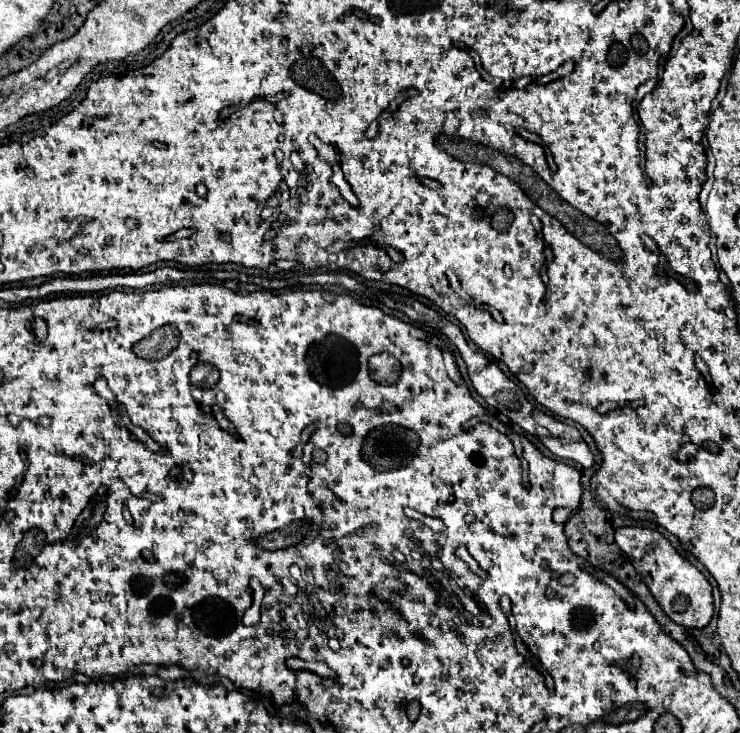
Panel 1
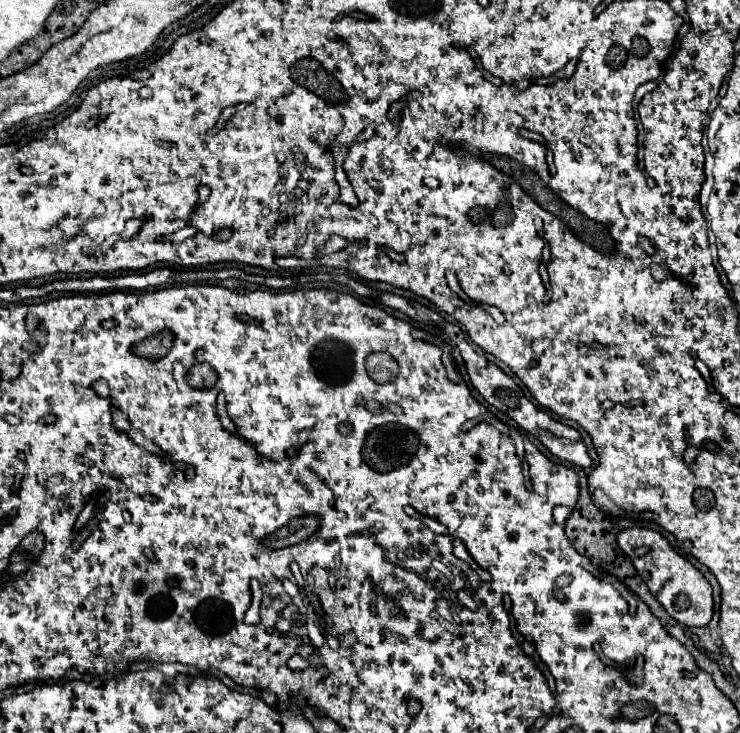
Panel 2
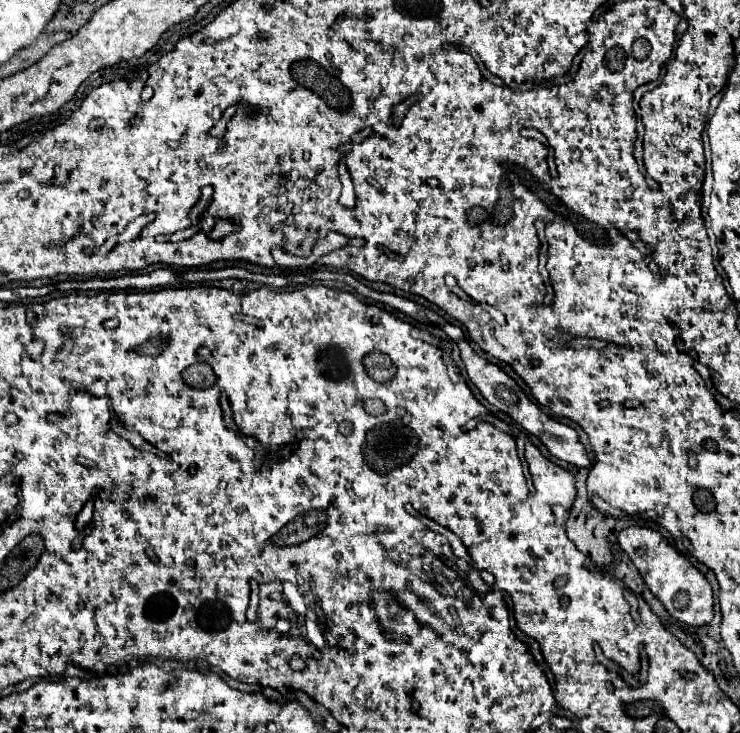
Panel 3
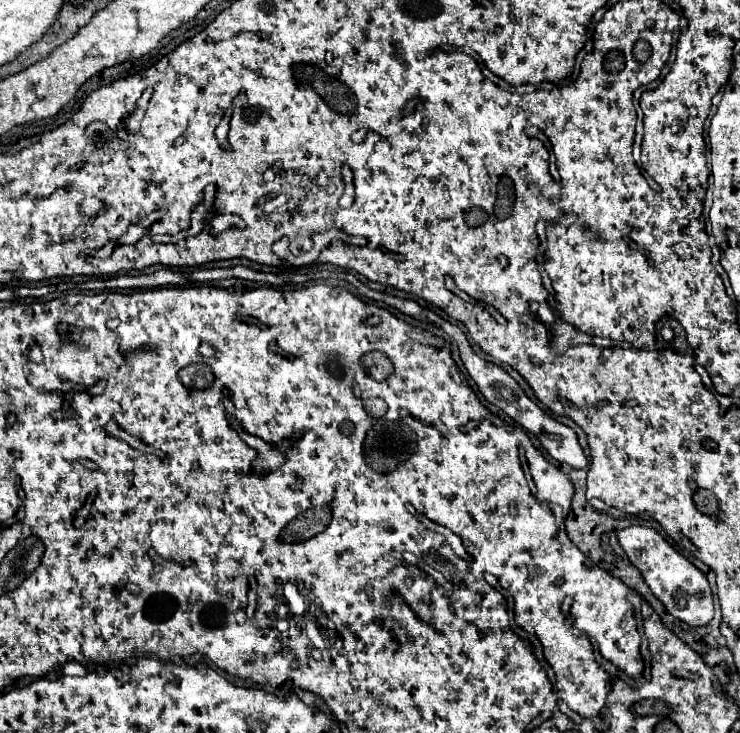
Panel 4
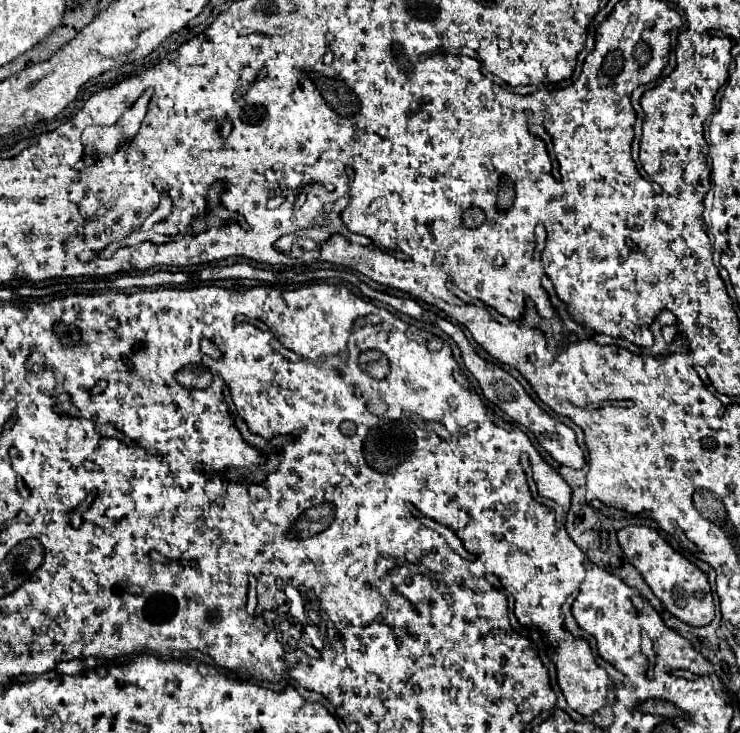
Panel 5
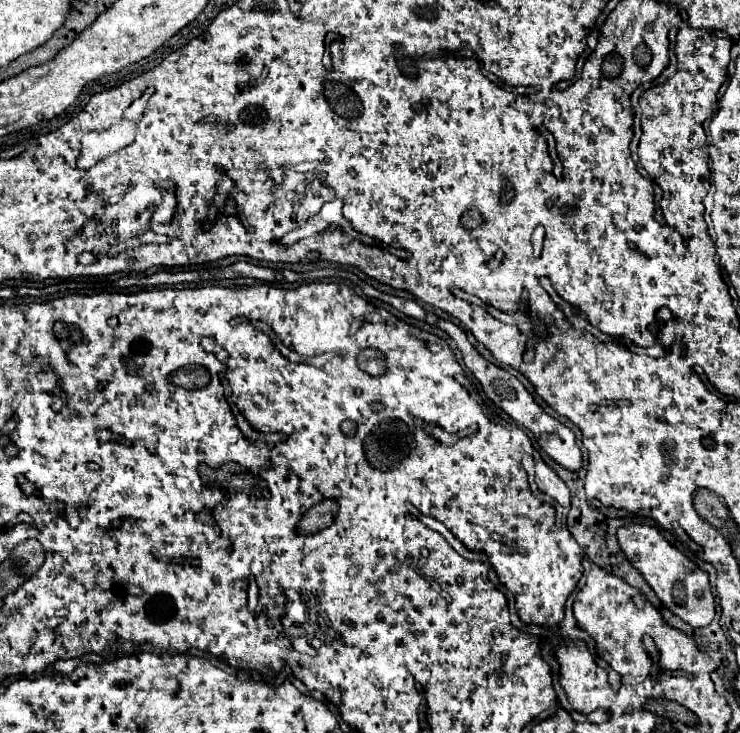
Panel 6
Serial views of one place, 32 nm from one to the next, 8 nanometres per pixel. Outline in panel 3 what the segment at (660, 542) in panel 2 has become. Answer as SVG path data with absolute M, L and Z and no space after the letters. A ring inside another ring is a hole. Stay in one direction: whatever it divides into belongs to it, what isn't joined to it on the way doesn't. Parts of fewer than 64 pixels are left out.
M630 526L618 534L618 544L624 552L628 552L630 560L644 576L648 588L664 604L664 608L672 618L682 620L688 626L706 626L712 620L714 616L712 586L698 568L694 568L664 540L660 532L646 527Z

